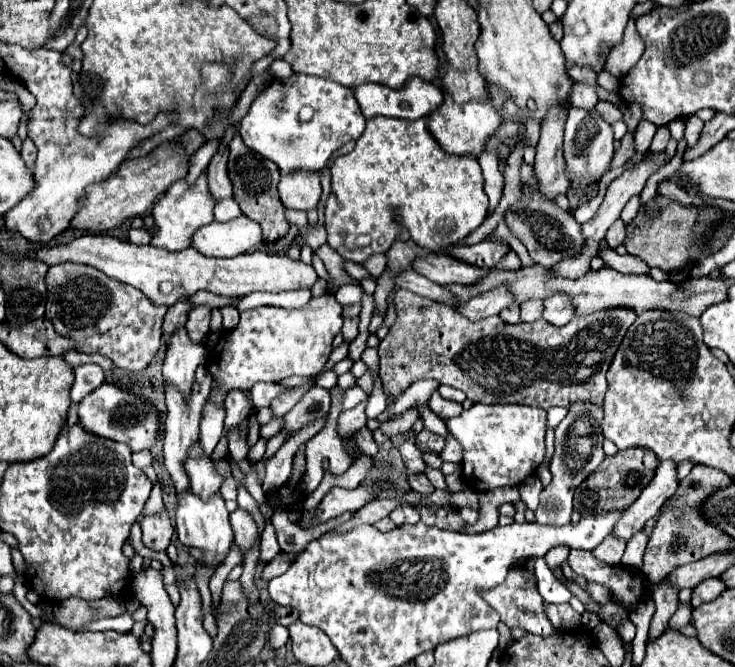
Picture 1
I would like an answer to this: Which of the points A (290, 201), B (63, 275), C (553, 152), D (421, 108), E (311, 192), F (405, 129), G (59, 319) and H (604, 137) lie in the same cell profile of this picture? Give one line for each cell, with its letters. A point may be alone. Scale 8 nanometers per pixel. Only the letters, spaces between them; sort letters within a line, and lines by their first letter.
A E
B G
C
D
F
H

